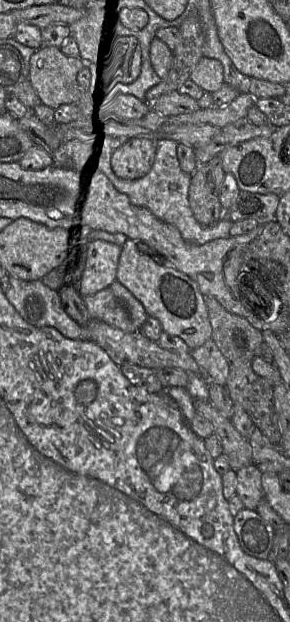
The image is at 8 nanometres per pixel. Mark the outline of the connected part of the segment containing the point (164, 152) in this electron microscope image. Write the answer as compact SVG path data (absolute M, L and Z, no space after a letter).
M119 138L108 145L97 146L96 156L90 167L101 177L110 182L118 192L127 195L133 205L144 207L159 220L175 226L179 230L182 238L188 243L203 245L207 242L230 236L230 228L233 222L227 217L226 211L225 217L212 226L202 226L195 219L189 205L191 175L185 173L180 167L177 156L178 143L176 141L168 138L157 141L154 164L144 177L133 181L117 177L112 170L110 158L127 140L127 138Z

